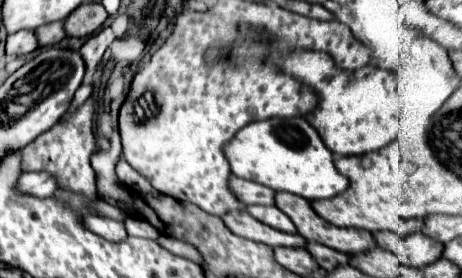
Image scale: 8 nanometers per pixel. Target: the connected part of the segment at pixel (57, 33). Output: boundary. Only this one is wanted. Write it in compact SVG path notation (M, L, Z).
M52 22L52 24L48 24L48 26L36 28L34 32L36 32L36 38L38 38L38 46L40 46L40 48L58 44L62 38L66 38L64 22Z

